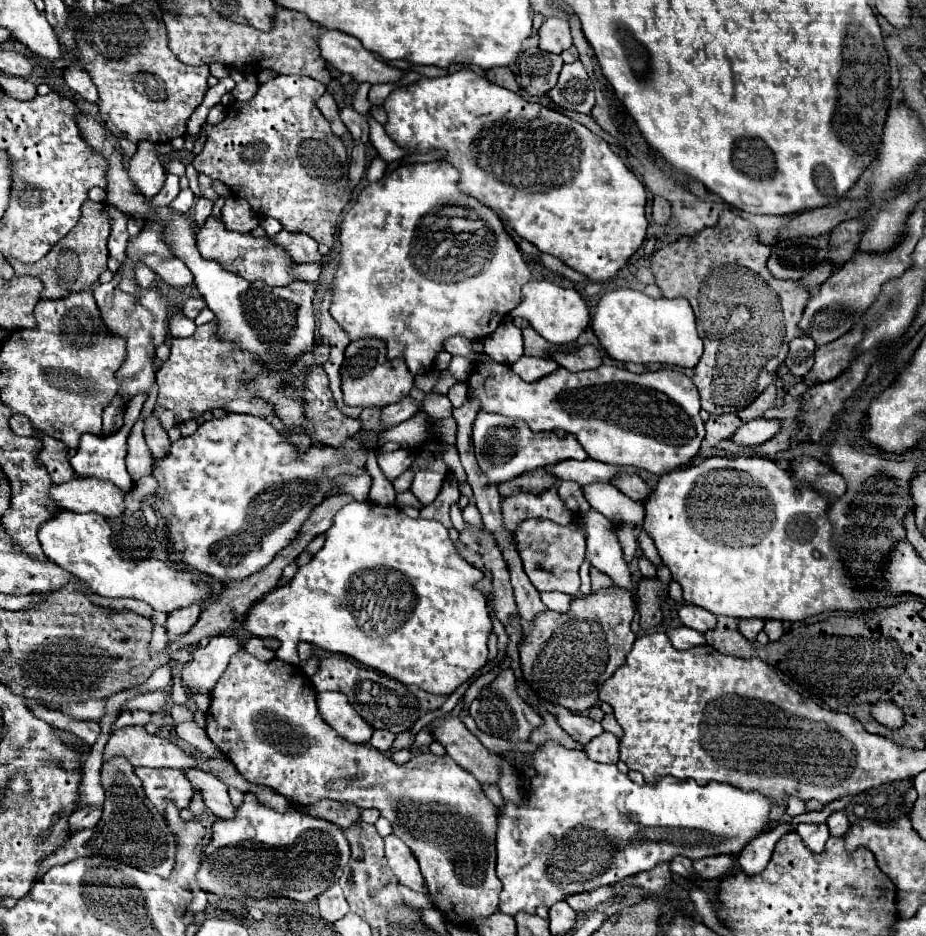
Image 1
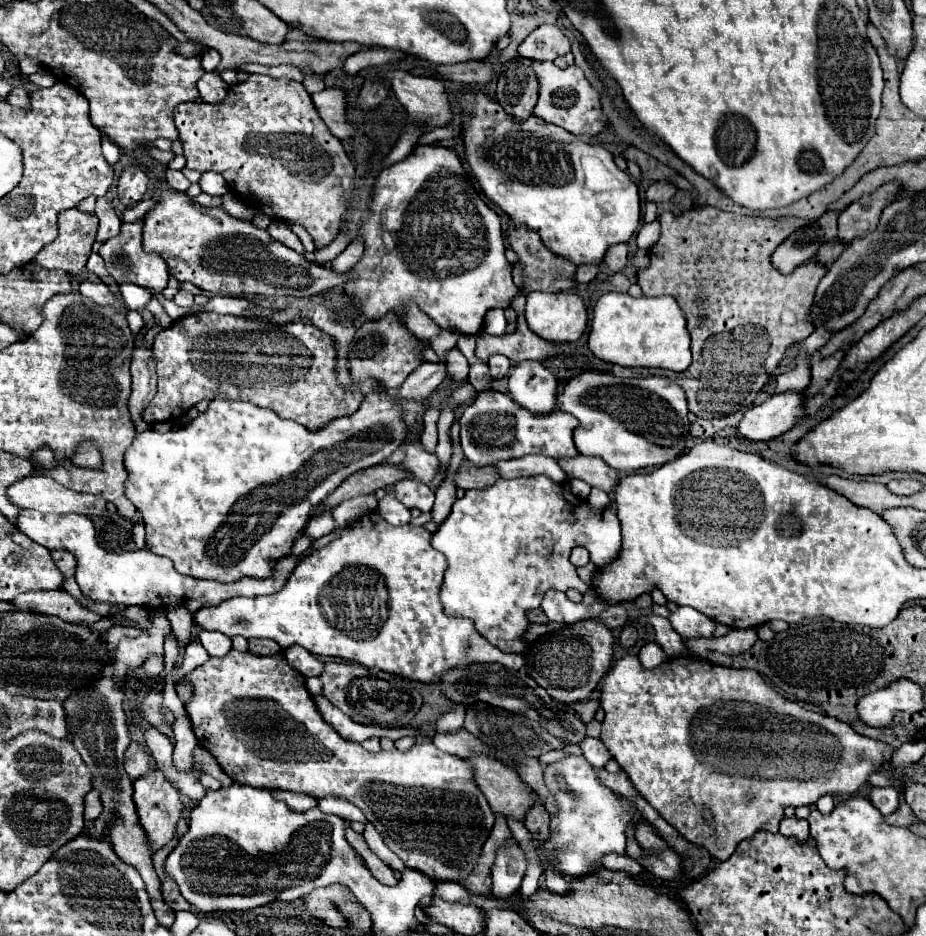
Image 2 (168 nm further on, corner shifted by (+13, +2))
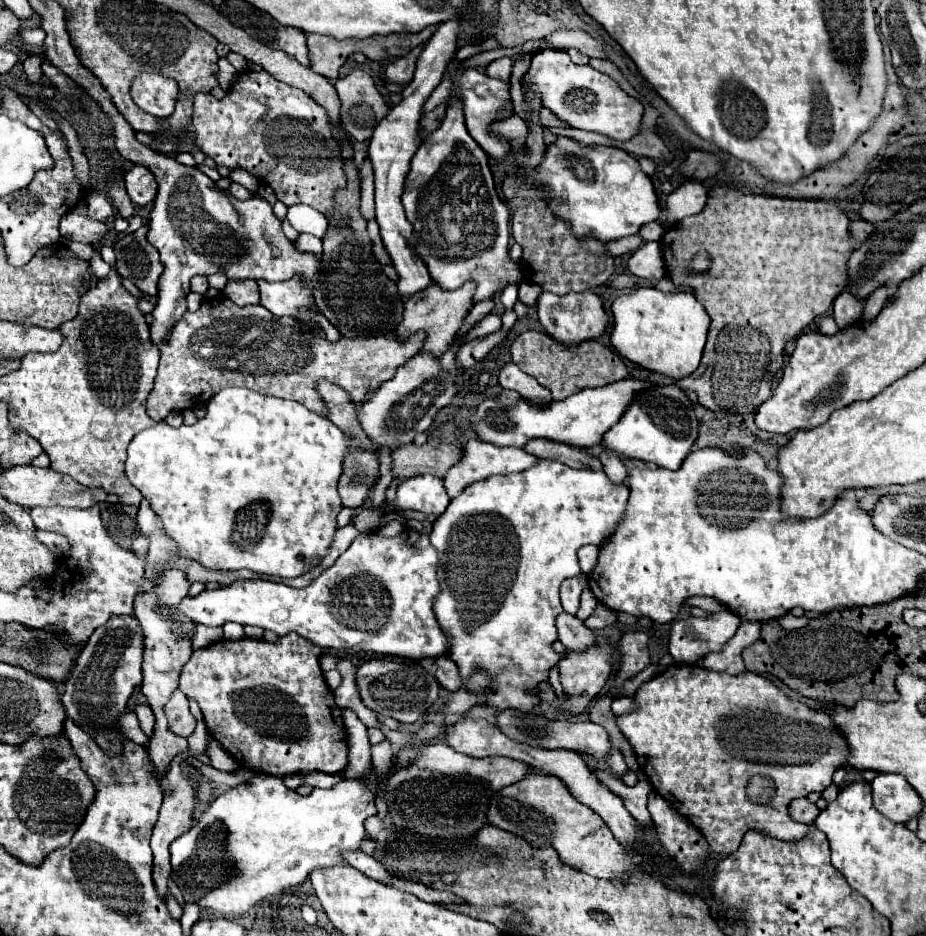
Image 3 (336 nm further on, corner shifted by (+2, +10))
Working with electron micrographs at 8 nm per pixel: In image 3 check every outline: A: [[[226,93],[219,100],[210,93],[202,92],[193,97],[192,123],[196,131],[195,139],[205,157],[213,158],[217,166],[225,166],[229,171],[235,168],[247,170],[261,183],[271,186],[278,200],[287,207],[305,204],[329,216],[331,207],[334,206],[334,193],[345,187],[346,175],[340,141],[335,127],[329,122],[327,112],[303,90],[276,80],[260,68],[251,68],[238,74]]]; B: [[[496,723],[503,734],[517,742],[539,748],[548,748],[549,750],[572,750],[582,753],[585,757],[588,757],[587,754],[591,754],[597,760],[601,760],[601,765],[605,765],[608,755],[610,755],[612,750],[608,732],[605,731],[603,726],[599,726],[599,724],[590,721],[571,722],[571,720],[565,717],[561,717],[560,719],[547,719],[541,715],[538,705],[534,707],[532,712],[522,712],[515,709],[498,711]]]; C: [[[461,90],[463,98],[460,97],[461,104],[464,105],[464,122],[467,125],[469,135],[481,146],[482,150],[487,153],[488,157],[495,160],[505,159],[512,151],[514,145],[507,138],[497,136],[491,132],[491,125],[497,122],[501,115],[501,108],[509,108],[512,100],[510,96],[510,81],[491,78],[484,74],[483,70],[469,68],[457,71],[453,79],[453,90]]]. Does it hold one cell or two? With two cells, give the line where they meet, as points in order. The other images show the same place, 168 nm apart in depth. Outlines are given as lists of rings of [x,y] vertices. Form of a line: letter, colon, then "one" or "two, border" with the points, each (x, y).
A: one
B: one
C: one

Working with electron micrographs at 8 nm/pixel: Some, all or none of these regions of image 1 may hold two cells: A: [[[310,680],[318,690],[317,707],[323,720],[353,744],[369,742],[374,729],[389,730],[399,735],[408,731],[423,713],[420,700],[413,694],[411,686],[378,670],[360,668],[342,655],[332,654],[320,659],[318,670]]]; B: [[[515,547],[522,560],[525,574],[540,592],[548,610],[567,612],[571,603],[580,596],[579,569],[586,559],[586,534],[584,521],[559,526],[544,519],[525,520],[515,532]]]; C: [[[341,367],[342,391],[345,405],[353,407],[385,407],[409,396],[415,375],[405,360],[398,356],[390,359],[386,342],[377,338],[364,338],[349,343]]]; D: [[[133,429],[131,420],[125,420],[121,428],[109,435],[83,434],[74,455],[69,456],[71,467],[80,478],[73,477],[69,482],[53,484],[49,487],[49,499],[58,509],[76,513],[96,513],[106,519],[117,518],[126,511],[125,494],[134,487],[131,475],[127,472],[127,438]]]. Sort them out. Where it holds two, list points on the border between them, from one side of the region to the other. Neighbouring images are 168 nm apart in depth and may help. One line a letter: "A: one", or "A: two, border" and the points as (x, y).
A: two, border (318, 692), (324, 690), (339, 691), (348, 700), (348, 703), (374, 728)
B: two, border (540, 593), (543, 590), (555, 590), (577, 596)
C: one
D: two, border (80, 477), (92, 476), (112, 481), (125, 493)

